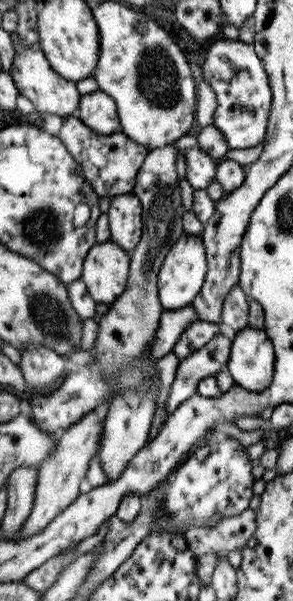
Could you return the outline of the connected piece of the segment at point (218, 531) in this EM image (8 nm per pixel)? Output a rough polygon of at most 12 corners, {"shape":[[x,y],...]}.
{"shape":[[247,508],[182,537],[195,558],[241,551],[253,536]]}

